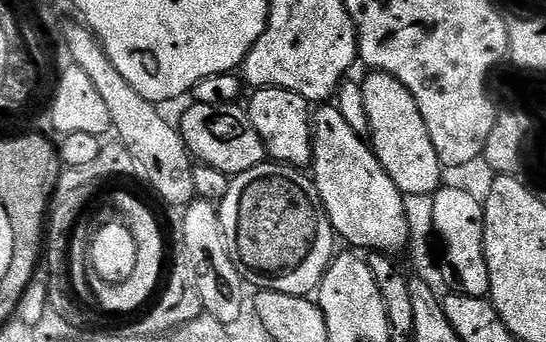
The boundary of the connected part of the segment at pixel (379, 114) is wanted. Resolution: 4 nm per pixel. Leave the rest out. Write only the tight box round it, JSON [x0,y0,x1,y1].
[360,70,442,196]

